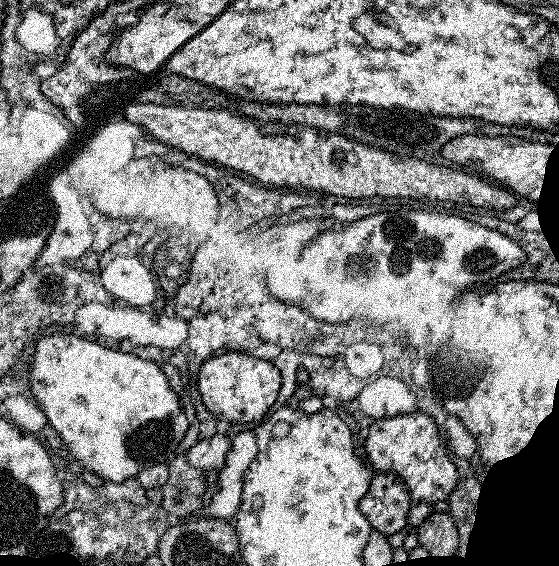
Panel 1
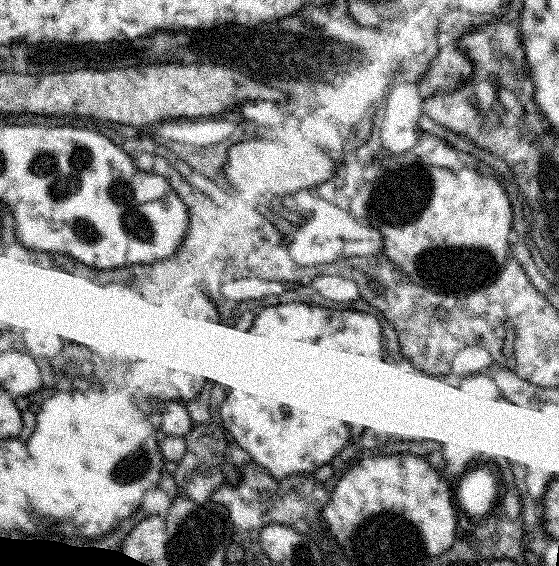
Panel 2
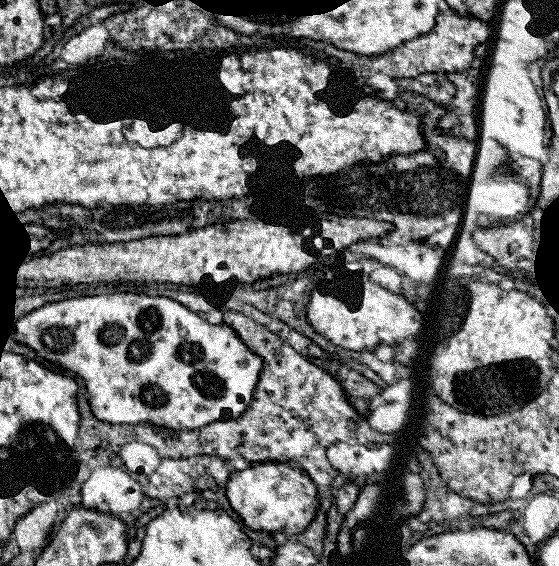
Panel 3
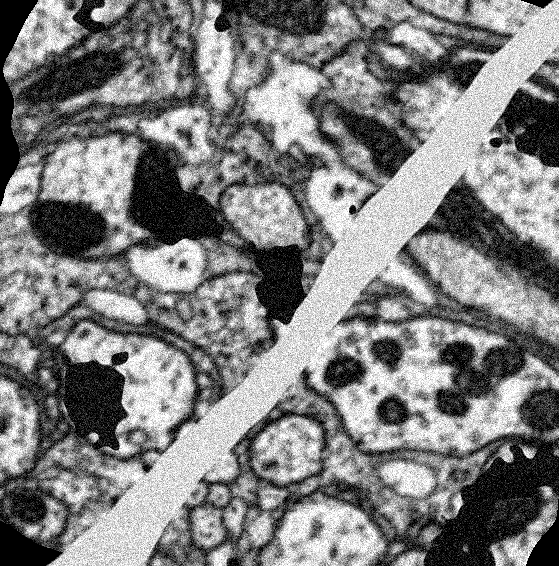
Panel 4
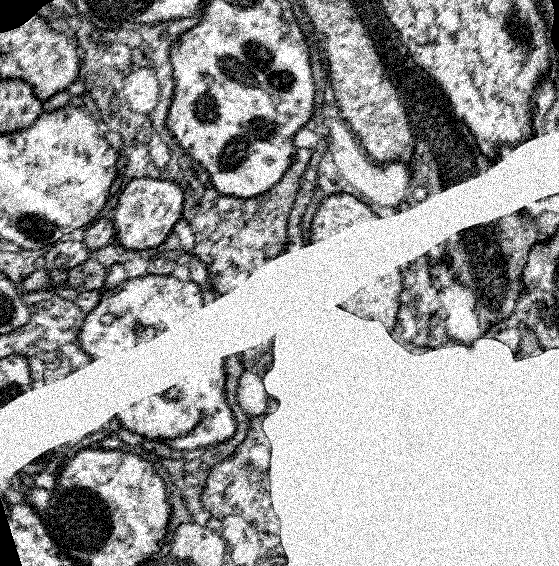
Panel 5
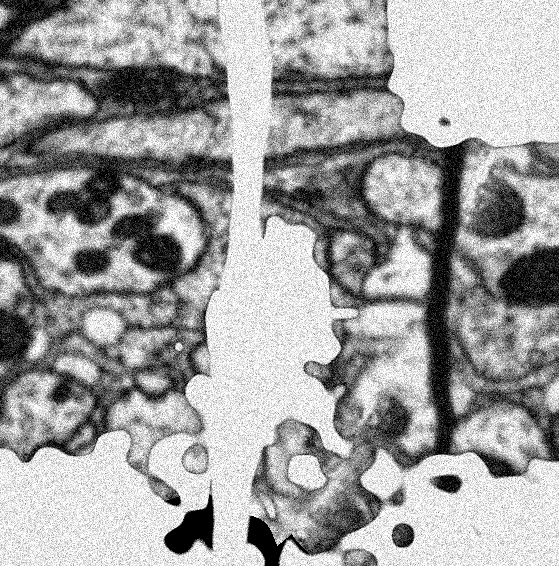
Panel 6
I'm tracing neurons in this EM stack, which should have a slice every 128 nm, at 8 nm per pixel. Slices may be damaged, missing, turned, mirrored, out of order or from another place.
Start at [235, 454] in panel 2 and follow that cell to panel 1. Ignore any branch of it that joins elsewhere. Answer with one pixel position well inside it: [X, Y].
[155, 476]

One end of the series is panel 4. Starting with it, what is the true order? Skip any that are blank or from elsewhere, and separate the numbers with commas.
4, 5, 2, 3, 1, 6

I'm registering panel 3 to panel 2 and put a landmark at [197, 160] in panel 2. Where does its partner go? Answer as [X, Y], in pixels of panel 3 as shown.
[273, 308]

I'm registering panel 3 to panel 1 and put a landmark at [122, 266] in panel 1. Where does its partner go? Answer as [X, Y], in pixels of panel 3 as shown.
[398, 398]

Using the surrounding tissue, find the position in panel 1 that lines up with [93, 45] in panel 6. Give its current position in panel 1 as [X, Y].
[437, 87]

